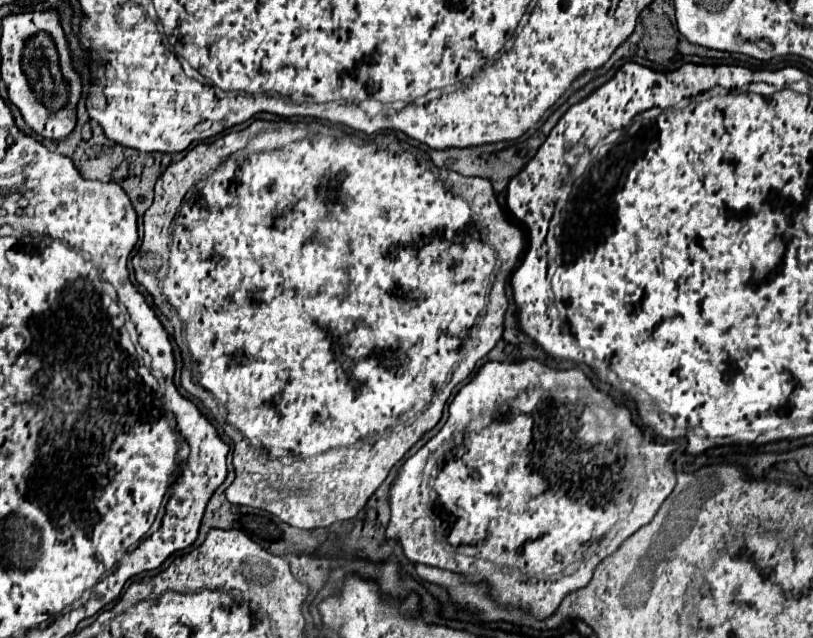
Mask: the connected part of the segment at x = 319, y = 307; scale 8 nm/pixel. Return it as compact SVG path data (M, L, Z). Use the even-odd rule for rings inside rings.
M256 119L256 121L254 121L254 123L252 123L252 125L250 125L250 127L246 127L246 129L244 129L244 131L238 131L238 133L234 133L234 131L232 131L232 133L226 133L226 135L224 135L224 137L220 137L220 139L216 139L216 141L214 141L214 143L198 143L198 145L196 145L196 147L192 147L192 149L190 149L190 151L188 151L188 153L186 153L186 157L184 157L184 159L180 159L180 161L178 161L178 163L172 163L172 165L170 165L170 167L166 167L166 171L164 171L164 173L162 173L162 175L160 175L160 177L158 177L158 181L156 181L156 187L154 187L154 203L152 203L152 207L150 207L150 209L148 209L148 211L146 211L146 213L144 213L144 241L142 241L142 247L140 247L140 249L138 249L138 253L136 253L136 257L134 257L134 259L132 259L132 265L134 265L134 273L136 273L136 281L138 281L138 283L140 283L140 285L144 285L144 287L146 287L146 289L148 289L148 292L151 292L151 293L152 293L152 294L159 294L159 291L160 291L160 298L157 298L157 297L156 297L156 296L157 296L157 295L155 295L155 297L154 297L154 302L153 302L153 303L154 303L154 306L156 306L156 307L158 307L158 308L161 308L161 307L160 307L160 306L161 306L161 305L162 305L162 309L160 309L160 311L162 311L162 313L164 313L164 315L166 315L166 309L170 309L170 311L178 311L178 315L180 315L180 319L182 319L182 321L184 321L184 325L186 325L186 339L188 339L188 349L190 349L190 355L192 355L192 367L190 367L190 373L194 373L194 377L196 377L196 385L194 385L194 383L188 383L188 385L182 385L182 387L186 387L186 391L188 391L188 393L192 393L192 395L194 395L194 397L198 397L198 399L200 399L200 401L202 401L202 403L204 403L204 407L208 407L208 409L210 409L210 411L212 411L212 415L214 415L214 419L216 419L216 421L220 421L220 423L222 423L222 429L224 429L224 431L226 431L226 433L228 433L228 437L230 437L230 439L232 439L232 441L234 441L234 467L236 467L236 479L234 479L234 483L232 483L232 485L230 485L230 487L228 487L228 489L226 489L226 499L228 499L228 501L230 501L230 503L234 503L234 505L248 505L248 507L256 507L256 509L264 509L264 511L268 511L268 513L272 513L272 515L276 515L276 517L280 517L280 519L282 519L282 521L284 521L284 523L288 523L288 525L292 525L292 527L298 527L298 529L316 529L316 527L328 527L328 525L332 525L332 523L336 523L336 521L346 521L346 519L352 519L352 517L356 517L356 515L358 515L358 513L360 513L360 511L362 511L362 509L364 509L364 507L366 507L366 501L368 501L368 499L370 499L370 497L372 497L372 495L374 495L374 491L376 491L376 489L378 489L378 487L380 487L380 485L382 485L382 481L384 481L384 479L386 479L386 477L388 477L388 473L390 473L390 469L392 469L392 467L394 467L394 465L396 465L396 463L398 463L398 461L400 461L400 459L402 459L402 457L404 457L404 453L406 453L406 451L408 451L408 449L410 449L410 447L412 447L412 445L414 445L414 443L416 443L416 441L420 441L420 437L422 437L422 435L424 435L424 433L428 433L428 431L430 431L430 429L432 429L432 427L434 427L434 425L436 425L436 423L438 423L438 421L440 421L440 415L442 415L442 409L444 409L444 405L446 405L446 401L448 401L448 397L450 397L450 393L452 393L452 389L454 389L454 387L456 387L456 385L458 385L458 383L460 383L460 381L464 381L464 379L466 379L466 377L470 377L470 375L472 375L472 373L474 373L474 371L476 371L476 363L478 363L478 361L480 361L480 359L482 359L482 357L484 357L484 355L486 355L486 353L488 353L488 351L490 351L490 349L492 349L492 347L494 347L494 345L496 345L496 343L498 343L498 339L500 339L500 337L502 337L502 331L504 331L504 313L506 313L506 309L508 309L508 299L506 299L506 289L504 289L504 287L506 287L506 281L508 281L508 275L510 275L510 273L512 273L512 271L514 271L514 267L516 267L516 263L518 263L518 257L520 257L520 255L521 255L521 254L522 254L522 253L523 253L523 251L524 251L524 249L525 249L525 237L524 237L524 233L523 233L523 231L522 231L522 229L521 229L521 228L520 228L520 227L519 227L519 226L517 226L517 225L515 225L515 224L513 224L513 223L512 223L512 222L510 222L510 221L508 221L508 220L507 220L507 218L506 218L506 217L505 217L505 213L504 213L504 211L503 211L503 210L502 210L502 208L501 208L501 207L498 207L498 203L496 203L496 197L494 197L494 191L492 191L492 185L490 185L490 181L486 181L486 179L480 179L480 177L464 177L464 175L460 175L460 173L456 173L456 171L452 171L452 169L446 169L446 167L436 167L436 165L434 165L434 163L432 163L432 159L430 159L430 155L428 155L428 153L424 153L424 151L422 151L422 149L418 149L418 147L412 147L412 145L408 145L408 143L406 143L406 141L398 141L398 139L396 139L396 137L394 137L394 135L374 135L374 137L372 137L372 139L370 139L370 141L364 141L364 139L358 139L358 137L350 137L350 135L346 135L346 133L344 133L344 131L340 131L340 129L332 129L332 127L329 127L329 126L325 126L325 127L324 127L324 125L323 125L323 124L322 124L322 123L320 123L320 122L319 122L319 121L317 121L317 123L316 123L316 121L313 121L313 122L311 122L311 123L304 123L304 122L295 122L295 123L290 123L290 121L288 121L288 120L284 120L284 119L282 119L282 120L280 120L280 121L276 121L276 122L271 122L271 121L265 121L265 120L262 120L262 119ZM194 183L196 183L196 191L194 191L194 189L192 189L192 191L190 191L190 195L188 195L188 199L184 199L184 195L186 195L186 191L188 191L188 189L190 189L190 187L192 187L192 185L194 185Z

